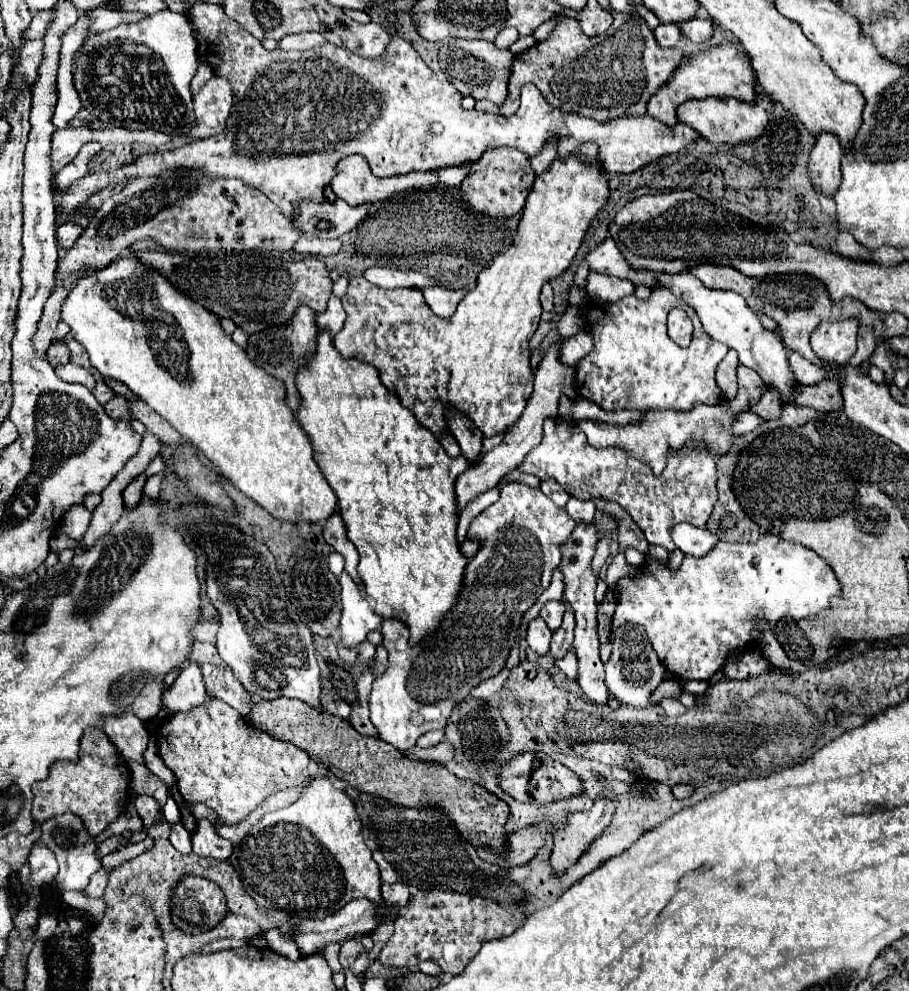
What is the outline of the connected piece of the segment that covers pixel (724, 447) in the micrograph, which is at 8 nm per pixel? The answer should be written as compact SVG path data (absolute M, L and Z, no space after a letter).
M738 365L738 395L732 401L722 401L720 405L696 405L692 411L648 411L646 419L640 425L626 425L626 427L612 427L600 421L578 421L578 427L586 433L588 443L592 447L610 447L618 445L624 447L636 459L648 461L654 473L662 473L666 465L666 451L668 447L680 447L688 439L702 441L710 453L726 453L734 441L730 425L738 413L748 411L748 401L760 401L762 387L766 385L754 369L746 365Z

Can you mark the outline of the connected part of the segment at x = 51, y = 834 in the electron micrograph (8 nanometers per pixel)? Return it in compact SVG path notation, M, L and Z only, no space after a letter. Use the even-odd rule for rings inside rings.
M64 813L64 815L44 821L38 827L42 829L40 841L44 841L56 853L60 871L54 881L60 885L60 891L84 891L88 887L90 877L100 869L100 859L94 853L96 845L92 843L92 837L88 837L82 821L74 817L72 813Z

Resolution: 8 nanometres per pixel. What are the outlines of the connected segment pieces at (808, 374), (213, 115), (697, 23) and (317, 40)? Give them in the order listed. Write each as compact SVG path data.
M792 353L792 355L788 357L788 361L790 361L790 367L792 367L796 379L798 379L802 385L814 385L814 383L820 383L820 381L826 379L824 369L820 369L820 365L814 365L814 363L806 361L806 359L804 359L802 355L798 355L798 353Z
M212 77L194 97L196 123L188 133L188 141L206 139L224 129L232 109L232 85L228 79Z
M694 17L690 21L682 21L678 27L680 27L682 35L688 37L690 41L694 41L694 43L702 43L712 35L712 21L710 19Z
M298 33L298 35L290 35L280 39L280 49L284 51L306 51L306 49L314 49L318 45L326 43L326 37L322 37L322 33Z

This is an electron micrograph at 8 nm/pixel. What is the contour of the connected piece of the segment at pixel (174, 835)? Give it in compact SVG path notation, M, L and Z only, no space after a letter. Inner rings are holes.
M182 823L172 825L172 831L170 831L170 843L174 845L176 851L180 851L180 853L184 853L184 855L190 855L190 851L192 851L192 845L190 845L190 833L184 829Z

